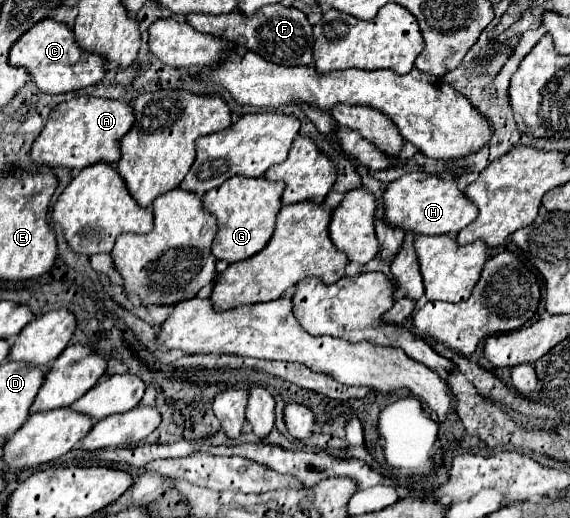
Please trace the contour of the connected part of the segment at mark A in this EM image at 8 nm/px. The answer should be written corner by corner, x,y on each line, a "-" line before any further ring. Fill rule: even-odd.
75,97
59,103
41,135
31,147
31,157
51,167
69,167
79,171
87,165
105,161
115,165
121,157
119,141
133,125
133,107
125,99
99,99
99,97

